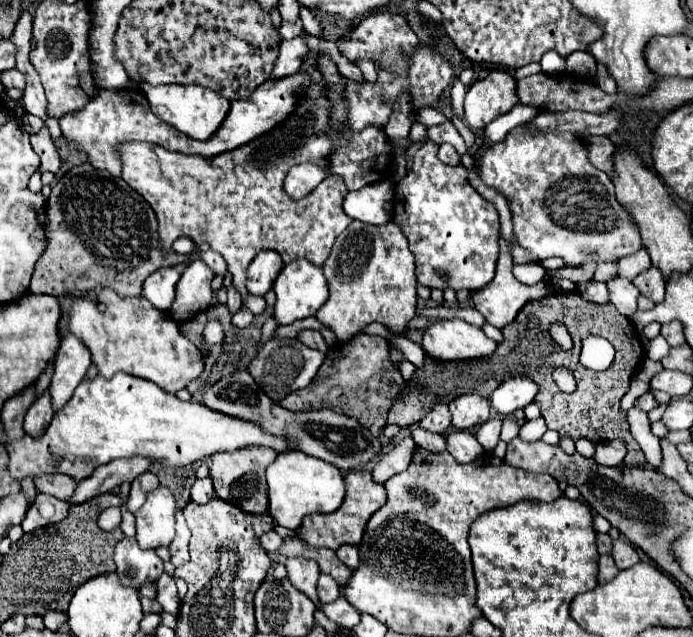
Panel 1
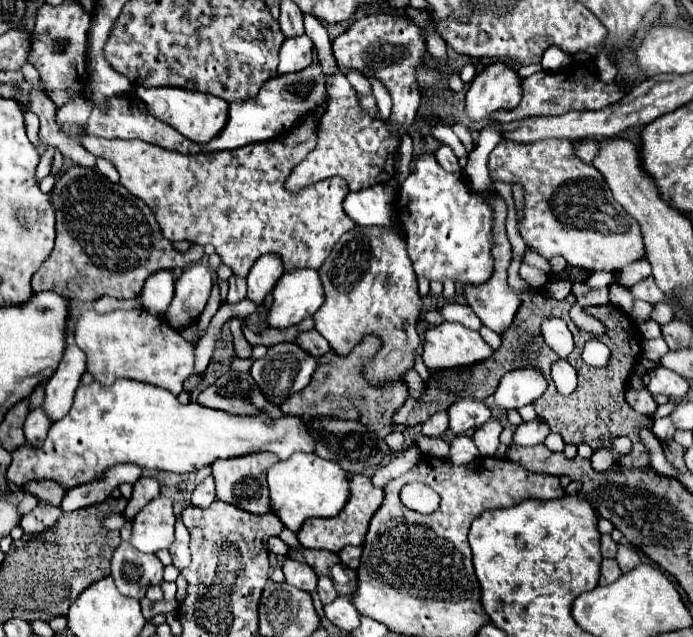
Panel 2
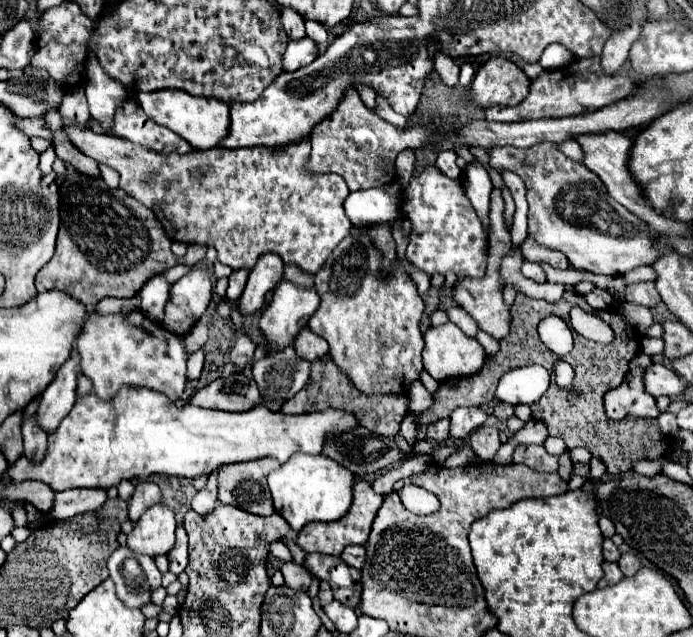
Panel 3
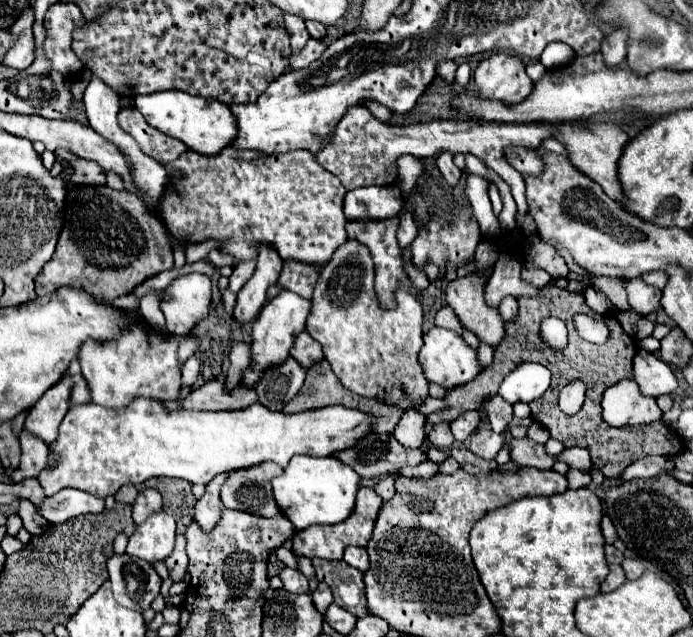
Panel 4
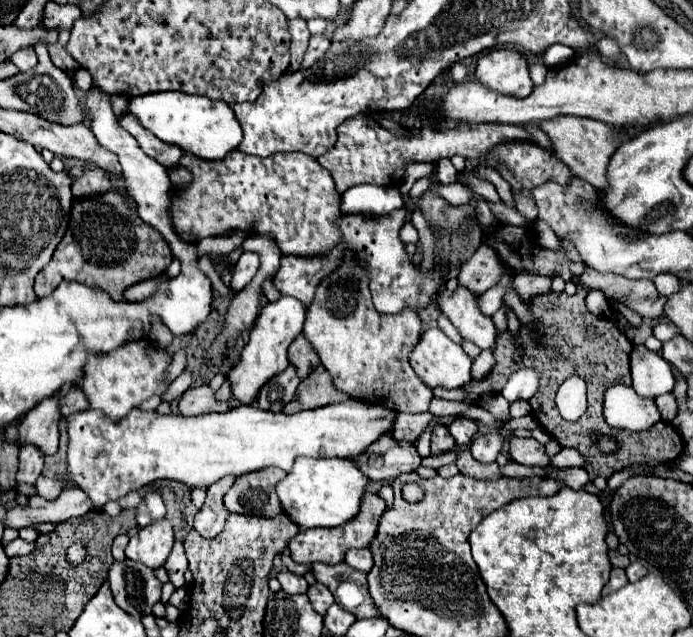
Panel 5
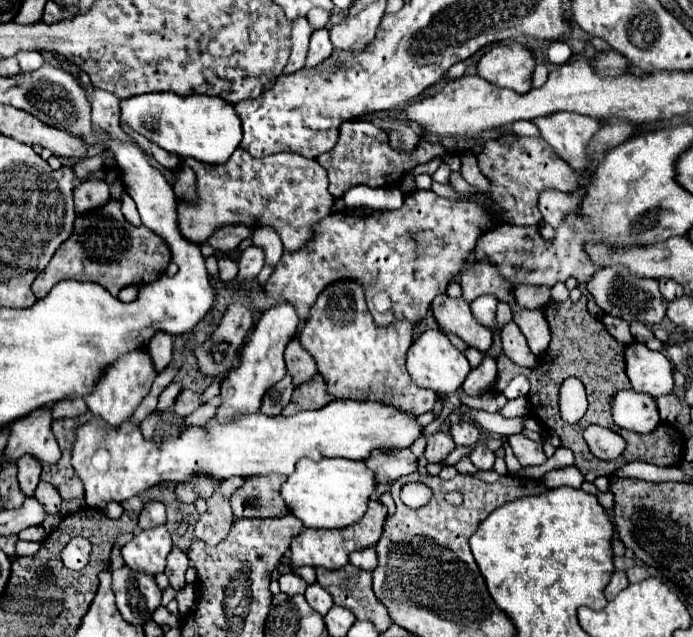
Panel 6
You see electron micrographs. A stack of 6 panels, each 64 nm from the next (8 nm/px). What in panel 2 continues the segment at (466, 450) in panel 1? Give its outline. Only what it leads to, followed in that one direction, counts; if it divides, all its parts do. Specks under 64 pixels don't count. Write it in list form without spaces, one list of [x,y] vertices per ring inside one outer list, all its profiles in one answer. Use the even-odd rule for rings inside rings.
[[[460,434],[460,436],[454,436],[450,440],[450,462],[454,464],[470,464],[472,460],[476,460],[480,456],[476,444],[472,442],[472,438]]]

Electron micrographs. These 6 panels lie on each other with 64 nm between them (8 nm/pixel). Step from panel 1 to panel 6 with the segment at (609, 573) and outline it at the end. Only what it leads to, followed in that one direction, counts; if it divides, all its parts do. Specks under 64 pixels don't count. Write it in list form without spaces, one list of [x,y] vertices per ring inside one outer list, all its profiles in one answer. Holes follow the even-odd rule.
[[[616,570],[614,574],[612,574],[612,580],[610,580],[610,584],[606,586],[606,590],[604,590],[604,596],[606,596],[606,600],[610,600],[610,598],[614,598],[620,590],[624,590],[628,586],[628,578],[626,578],[626,572],[622,572],[622,570]]]

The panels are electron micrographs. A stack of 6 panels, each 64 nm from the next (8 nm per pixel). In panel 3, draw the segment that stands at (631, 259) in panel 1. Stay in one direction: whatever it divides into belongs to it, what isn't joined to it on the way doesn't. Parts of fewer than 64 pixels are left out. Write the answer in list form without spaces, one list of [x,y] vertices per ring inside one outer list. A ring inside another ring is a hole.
[[[638,266],[638,268],[634,268],[634,270],[626,272],[626,274],[622,274],[622,280],[624,280],[628,286],[634,284],[634,282],[654,280],[654,278],[656,278],[656,274],[654,274],[654,270],[652,270],[650,266]]]

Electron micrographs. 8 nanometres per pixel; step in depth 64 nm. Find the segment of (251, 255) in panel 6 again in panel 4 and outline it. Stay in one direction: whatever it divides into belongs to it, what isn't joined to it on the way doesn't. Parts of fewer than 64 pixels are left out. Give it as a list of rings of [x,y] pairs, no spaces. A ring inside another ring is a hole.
[[[238,262],[238,266],[234,266],[234,272],[230,276],[230,292],[238,294],[242,290],[242,286],[248,282],[248,278],[252,276],[254,272],[254,266],[256,262]]]

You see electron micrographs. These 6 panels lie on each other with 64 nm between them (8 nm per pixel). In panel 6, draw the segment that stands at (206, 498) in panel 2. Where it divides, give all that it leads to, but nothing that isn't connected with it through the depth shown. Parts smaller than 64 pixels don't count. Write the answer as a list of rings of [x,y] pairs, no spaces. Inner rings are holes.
[[[226,478],[220,482],[218,490],[206,500],[208,510],[196,522],[196,530],[194,530],[196,538],[204,540],[210,546],[214,546],[214,544],[222,542],[222,538],[226,538],[226,534],[230,530],[230,522],[234,520],[228,498],[238,486],[242,486],[242,482],[244,482],[242,478]]]

